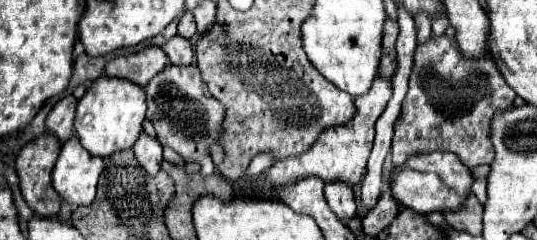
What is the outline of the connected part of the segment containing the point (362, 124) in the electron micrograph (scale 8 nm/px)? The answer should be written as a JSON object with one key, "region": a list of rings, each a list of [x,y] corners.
{"region":[[[377,74],[377,80],[373,80],[373,88],[365,96],[359,96],[357,100],[353,100],[357,106],[353,120],[349,120],[341,126],[333,126],[333,128],[323,130],[323,134],[315,140],[315,144],[305,154],[275,162],[271,166],[271,170],[267,172],[269,182],[273,186],[279,186],[279,184],[289,184],[297,178],[311,176],[311,174],[321,176],[325,182],[333,182],[333,180],[341,180],[347,184],[361,182],[361,178],[365,174],[367,158],[371,154],[373,140],[375,140],[375,122],[383,114],[387,102],[391,100],[391,90],[393,90],[391,80],[381,80],[381,74]]]}

